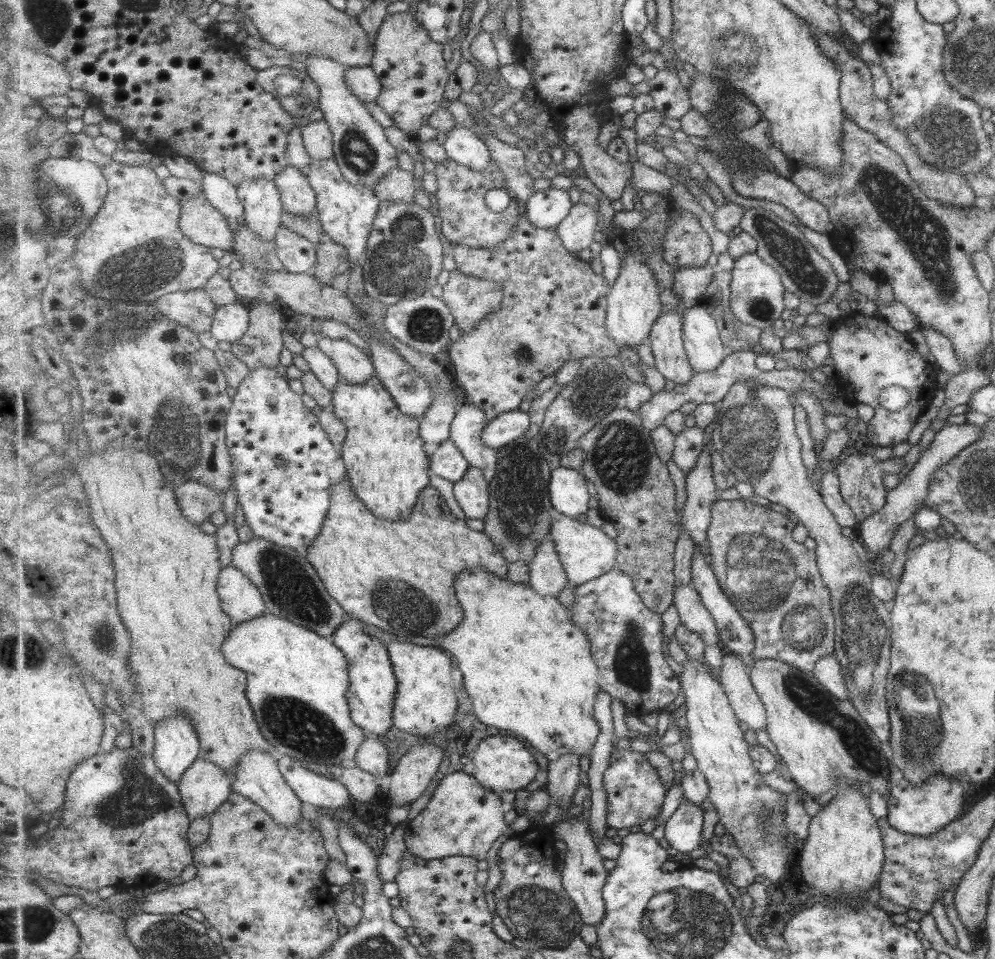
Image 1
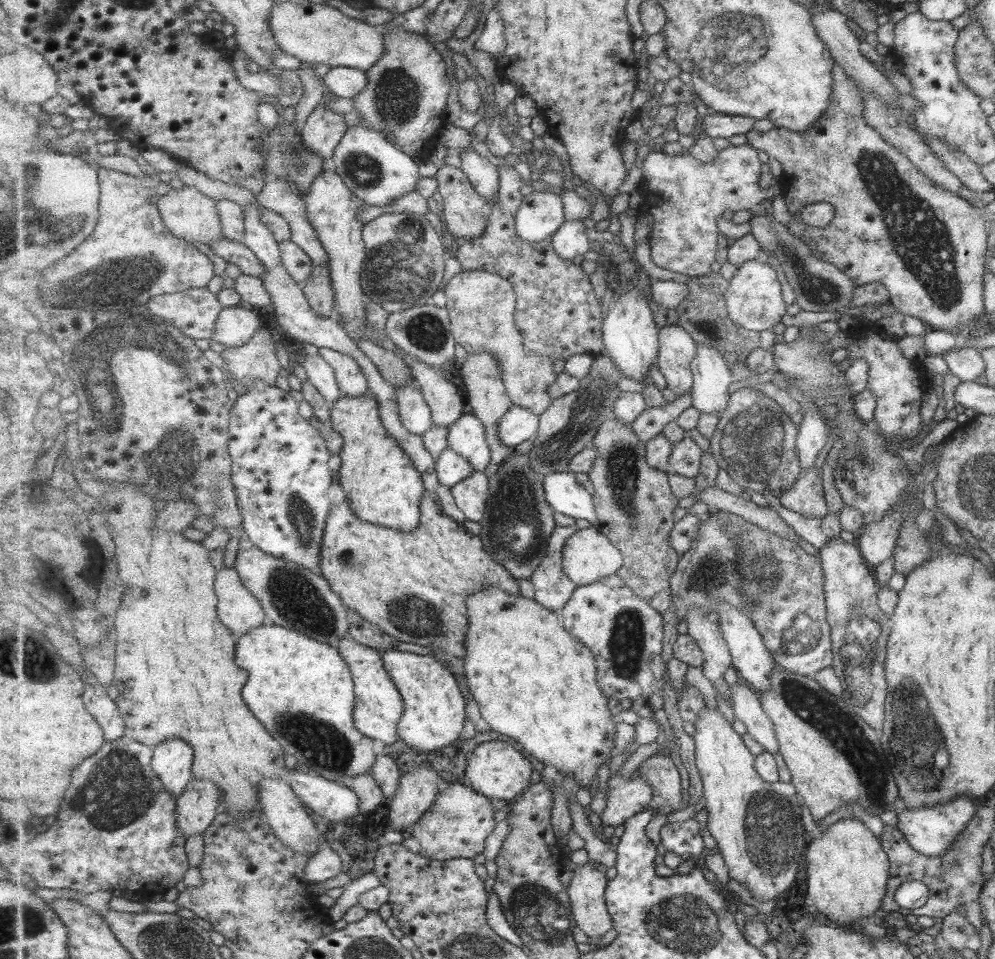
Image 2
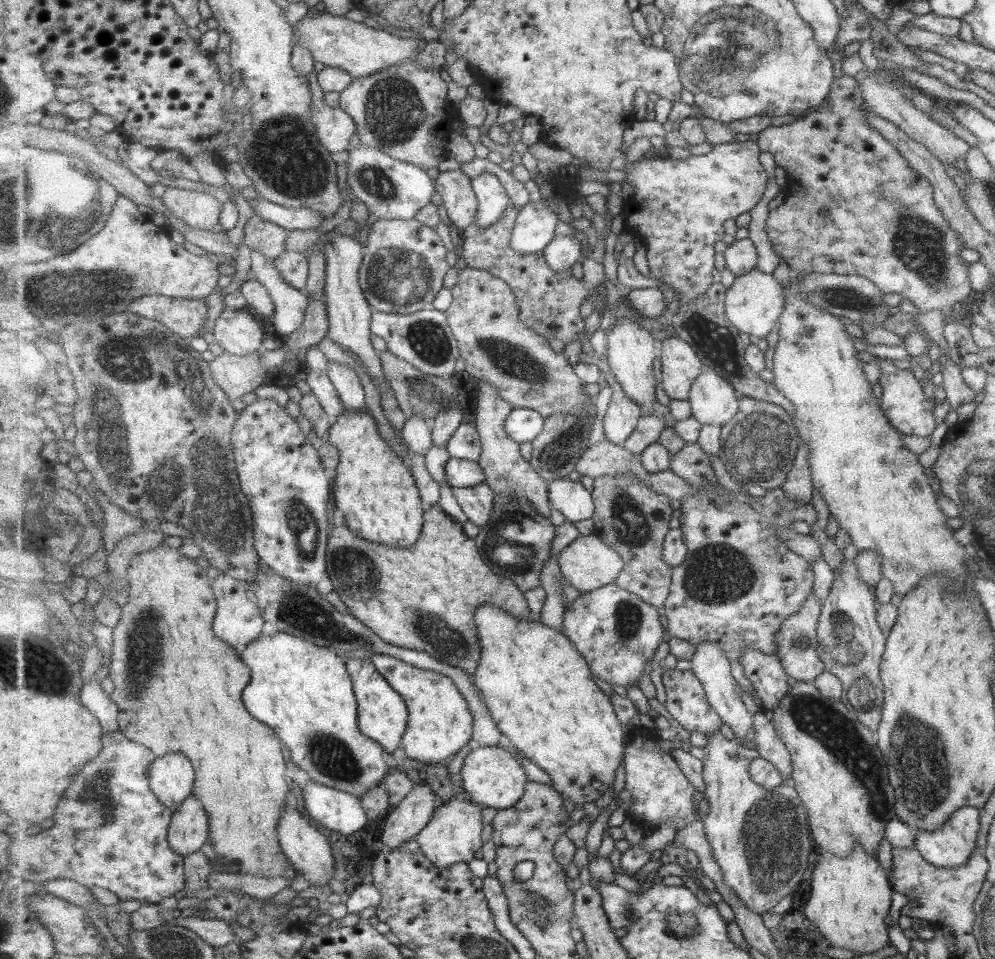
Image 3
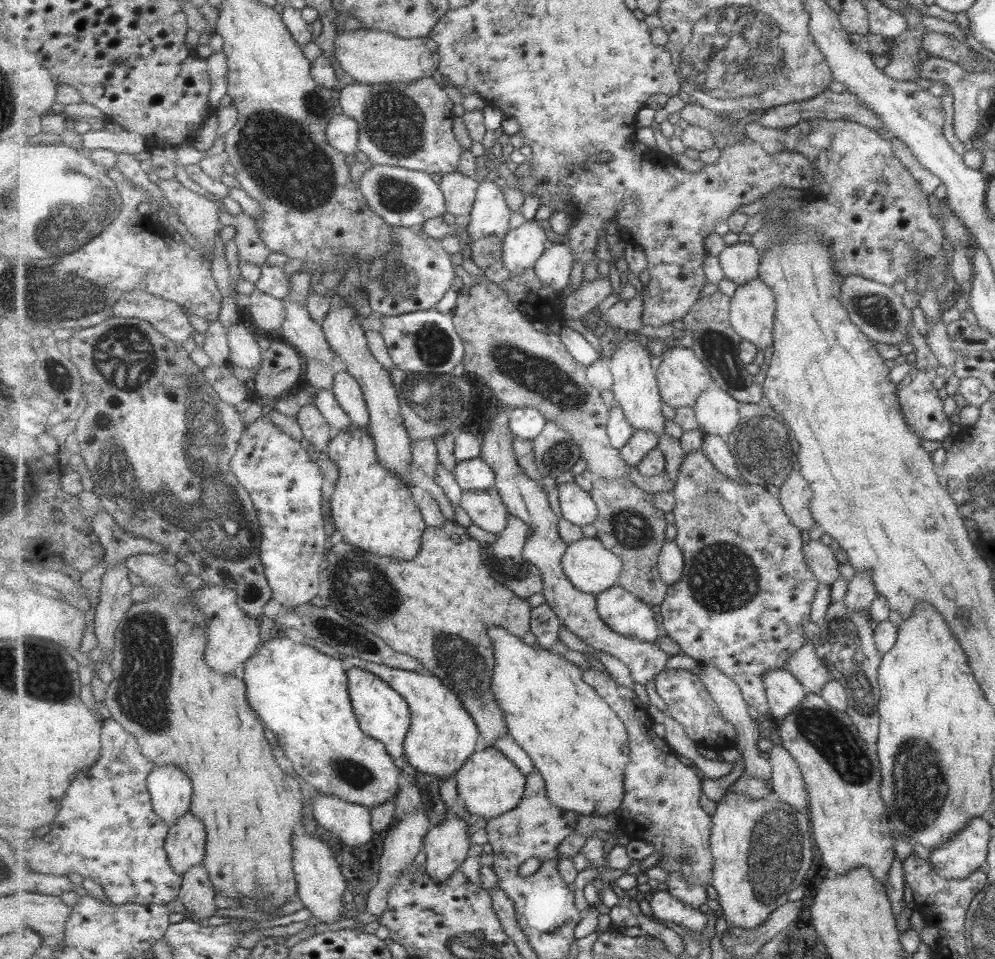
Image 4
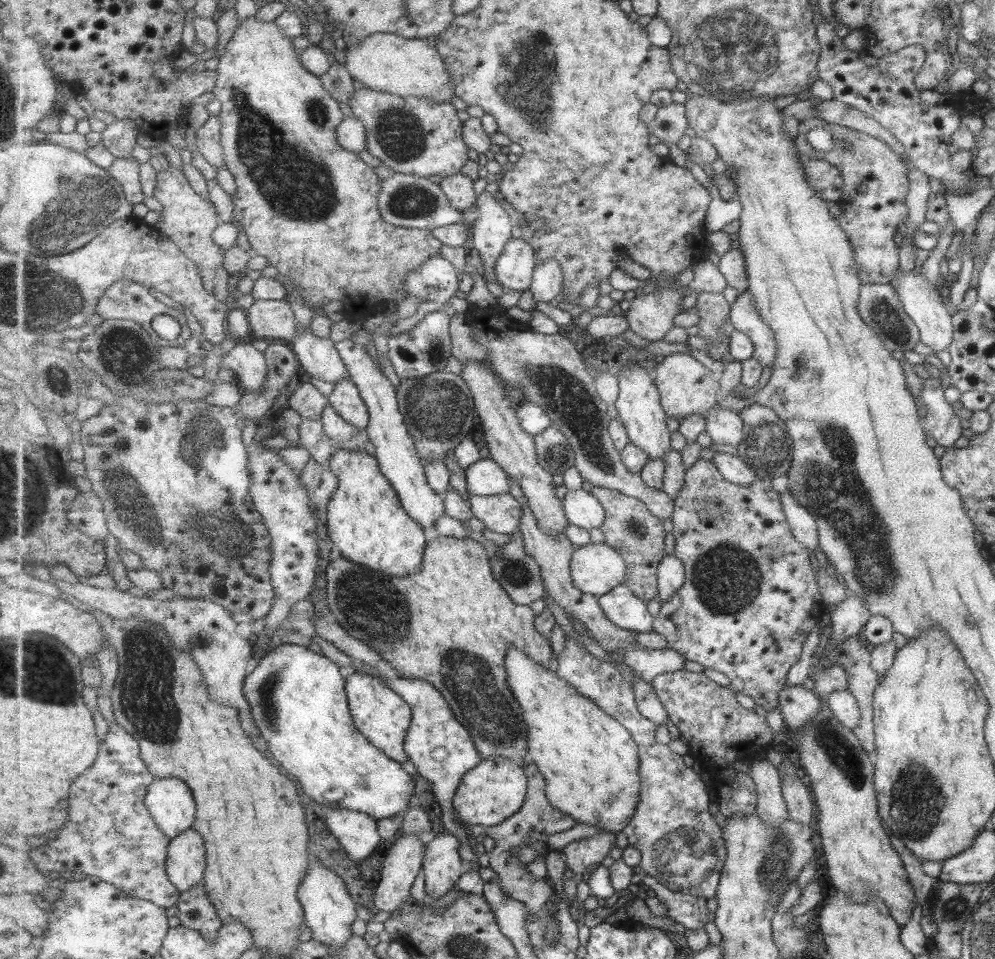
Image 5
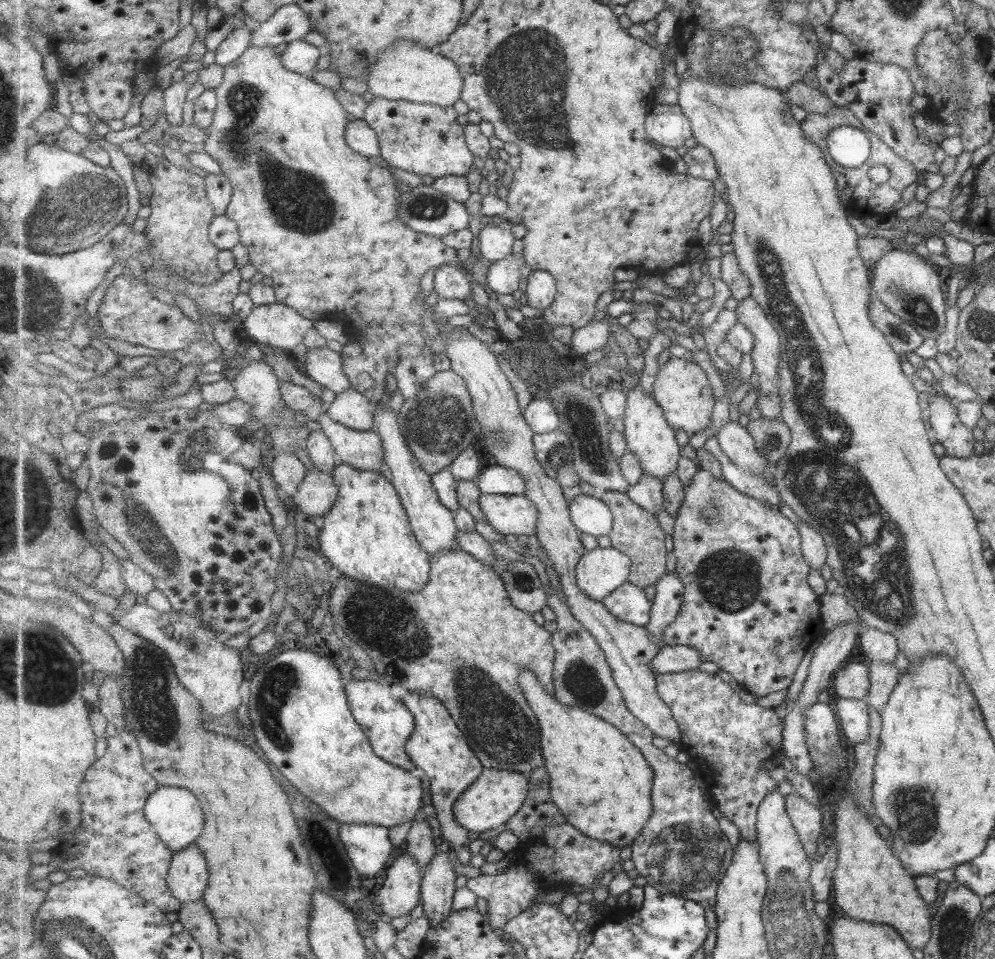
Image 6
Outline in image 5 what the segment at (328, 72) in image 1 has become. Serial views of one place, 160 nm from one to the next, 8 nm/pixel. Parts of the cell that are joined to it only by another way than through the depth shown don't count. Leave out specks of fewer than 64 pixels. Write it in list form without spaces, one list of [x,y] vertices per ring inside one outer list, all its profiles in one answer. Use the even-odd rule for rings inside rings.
[[[394,173],[383,180],[382,193],[379,197],[380,210],[388,223],[398,227],[435,230],[441,226],[459,224],[465,221],[464,211],[455,208],[443,192],[437,179]]]

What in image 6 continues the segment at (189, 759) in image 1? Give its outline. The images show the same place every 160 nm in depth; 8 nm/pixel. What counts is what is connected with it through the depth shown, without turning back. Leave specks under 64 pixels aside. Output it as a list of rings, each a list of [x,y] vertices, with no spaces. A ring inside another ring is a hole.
[[[160,785],[160,787],[149,797],[146,817],[159,835],[174,852],[185,850],[196,844],[199,836],[205,828],[205,814],[201,808],[201,802],[191,790],[178,786]]]

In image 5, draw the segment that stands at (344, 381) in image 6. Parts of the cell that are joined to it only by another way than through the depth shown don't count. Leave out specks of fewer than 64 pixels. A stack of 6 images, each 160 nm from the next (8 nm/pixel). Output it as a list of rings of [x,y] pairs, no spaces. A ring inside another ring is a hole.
[[[309,328],[299,329],[296,340],[291,345],[299,365],[308,375],[335,384],[348,377],[347,365],[337,350],[336,343],[329,338],[319,338]]]

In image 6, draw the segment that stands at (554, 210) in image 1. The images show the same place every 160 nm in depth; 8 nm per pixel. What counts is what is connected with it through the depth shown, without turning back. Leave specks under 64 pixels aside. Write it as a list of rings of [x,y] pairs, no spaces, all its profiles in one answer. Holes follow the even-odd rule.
[[[509,256],[499,260],[490,266],[488,270],[488,286],[496,294],[513,294],[519,290],[521,276],[530,274],[527,265],[521,266],[521,263],[515,259],[515,256]]]

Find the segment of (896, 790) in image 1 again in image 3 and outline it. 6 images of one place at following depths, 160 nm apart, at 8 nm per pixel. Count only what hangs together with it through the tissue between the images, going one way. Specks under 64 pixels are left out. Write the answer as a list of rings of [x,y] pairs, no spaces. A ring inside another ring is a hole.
[[[965,806],[955,811],[939,830],[917,830],[914,848],[933,867],[955,869],[961,867],[974,852],[975,838],[979,828],[979,812],[973,806]]]

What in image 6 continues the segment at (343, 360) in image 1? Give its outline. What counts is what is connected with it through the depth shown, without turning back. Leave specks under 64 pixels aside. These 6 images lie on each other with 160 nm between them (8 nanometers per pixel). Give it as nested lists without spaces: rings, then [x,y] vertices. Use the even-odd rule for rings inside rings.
[[[357,390],[338,394],[338,397],[327,405],[331,418],[351,427],[353,430],[371,431],[374,429],[376,408],[370,398]]]

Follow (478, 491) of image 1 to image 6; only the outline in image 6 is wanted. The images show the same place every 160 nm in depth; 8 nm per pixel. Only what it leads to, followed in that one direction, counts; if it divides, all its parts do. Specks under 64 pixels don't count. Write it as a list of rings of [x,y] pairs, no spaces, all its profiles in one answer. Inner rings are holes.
[[[482,494],[481,506],[490,525],[502,535],[536,535],[540,512],[527,495]]]

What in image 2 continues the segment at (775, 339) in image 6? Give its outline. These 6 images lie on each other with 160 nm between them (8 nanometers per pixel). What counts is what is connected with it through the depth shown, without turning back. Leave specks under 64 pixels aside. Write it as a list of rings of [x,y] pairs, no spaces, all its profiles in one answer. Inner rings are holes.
[[[763,258],[749,260],[741,268],[738,268],[724,297],[730,317],[747,330],[771,331],[771,328],[775,324],[779,324],[783,320],[783,316],[787,314],[787,304],[783,300],[783,290],[781,290],[781,282],[777,278],[777,272]]]

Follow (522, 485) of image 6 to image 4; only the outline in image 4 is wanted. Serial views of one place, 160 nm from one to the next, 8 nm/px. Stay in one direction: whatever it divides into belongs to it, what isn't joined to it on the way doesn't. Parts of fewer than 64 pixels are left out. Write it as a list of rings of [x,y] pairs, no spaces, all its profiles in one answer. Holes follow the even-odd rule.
[[[481,456],[459,461],[455,476],[464,491],[489,490],[496,484],[495,471]]]

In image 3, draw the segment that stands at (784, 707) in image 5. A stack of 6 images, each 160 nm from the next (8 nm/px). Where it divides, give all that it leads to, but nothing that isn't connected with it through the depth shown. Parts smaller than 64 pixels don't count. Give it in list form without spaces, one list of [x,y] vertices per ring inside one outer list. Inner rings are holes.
[[[751,645],[745,646],[741,664],[757,694],[761,709],[771,713],[780,707],[781,701],[789,694],[791,682],[777,655],[765,655],[763,651],[753,651]]]

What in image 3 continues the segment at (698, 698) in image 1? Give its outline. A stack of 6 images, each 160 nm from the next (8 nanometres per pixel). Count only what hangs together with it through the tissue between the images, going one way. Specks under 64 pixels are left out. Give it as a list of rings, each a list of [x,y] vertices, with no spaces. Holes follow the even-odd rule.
[[[719,731],[706,736],[707,758],[703,765],[703,780],[710,810],[703,819],[705,832],[725,882],[738,894],[743,904],[753,912],[764,915],[773,910],[785,896],[795,892],[803,882],[807,868],[811,866],[811,854],[815,854],[817,848],[812,833],[811,813],[794,785],[784,783],[772,791],[751,780],[749,764],[759,755],[757,747],[749,749],[739,740],[727,740]]]

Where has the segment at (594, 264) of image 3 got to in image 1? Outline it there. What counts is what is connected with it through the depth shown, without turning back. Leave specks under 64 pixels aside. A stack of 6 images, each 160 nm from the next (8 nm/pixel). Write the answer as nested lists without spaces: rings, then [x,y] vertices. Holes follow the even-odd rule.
[[[476,120],[474,125],[477,127],[477,130],[481,132],[483,141],[485,141],[489,151],[492,153],[492,161],[497,163],[499,171],[505,175],[505,179],[507,179],[507,189],[510,190],[512,197],[518,202],[518,209],[521,210],[521,213],[519,213],[518,216],[516,227],[513,227],[512,231],[510,232],[511,238],[503,242],[503,244],[499,244],[497,248],[493,248],[493,250],[485,250],[485,248],[471,248],[471,246],[467,245],[456,245],[453,247],[453,258],[457,268],[463,274],[492,280],[498,282],[500,285],[503,285],[504,301],[502,307],[497,312],[494,312],[489,318],[481,321],[480,325],[477,328],[474,328],[474,330],[471,332],[468,332],[467,334],[464,334],[464,332],[461,333],[461,337],[452,343],[451,347],[449,348],[450,360],[454,366],[456,380],[459,382],[459,384],[461,384],[461,386],[463,386],[463,389],[467,395],[467,400],[469,400],[477,408],[483,410],[483,412],[486,414],[487,420],[491,422],[492,420],[495,420],[500,414],[514,410],[520,410],[522,400],[525,398],[526,394],[533,392],[535,388],[537,388],[537,384],[539,384],[543,378],[547,378],[547,376],[551,376],[552,374],[557,374],[561,368],[567,364],[567,362],[582,361],[583,359],[589,357],[599,357],[601,360],[618,357],[620,348],[615,344],[614,338],[610,337],[609,330],[607,330],[606,325],[608,296],[612,289],[610,282],[607,280],[607,278],[604,277],[603,274],[593,273],[593,268],[591,268],[590,263],[584,262],[577,257],[573,258],[573,256],[571,256],[571,252],[567,250],[565,246],[563,246],[563,240],[561,237],[559,237],[557,229],[539,228],[538,226],[535,226],[526,215],[528,200],[536,192],[535,188],[533,188],[533,186],[535,186],[535,180],[533,180],[533,177],[527,174],[528,170],[525,168],[525,162],[527,162],[527,159],[525,154],[523,154],[523,150],[520,150],[515,146],[505,144],[505,142],[501,140],[497,140],[496,128],[494,126],[490,124],[483,126],[478,124]]]

